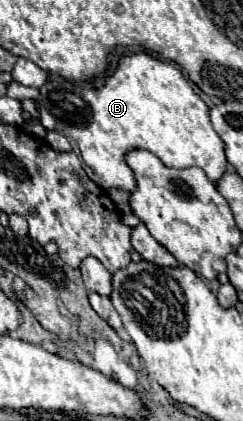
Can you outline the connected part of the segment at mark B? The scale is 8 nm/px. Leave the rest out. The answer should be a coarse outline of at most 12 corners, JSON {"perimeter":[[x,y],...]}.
{"perimeter":[[120,57],[100,89],[52,77],[40,123],[90,181],[134,189],[148,149],[214,183],[224,143],[180,69]]}

